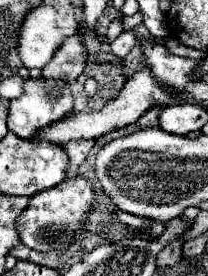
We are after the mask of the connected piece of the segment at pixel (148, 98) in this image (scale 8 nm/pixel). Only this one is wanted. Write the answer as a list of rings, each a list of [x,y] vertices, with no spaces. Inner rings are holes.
[[[142,69],[138,73],[134,73],[132,77],[128,77],[124,89],[118,93],[118,97],[110,99],[104,103],[104,107],[100,111],[92,111],[92,113],[78,113],[78,111],[72,111],[68,113],[66,117],[54,121],[52,125],[46,125],[46,129],[38,129],[34,133],[34,139],[36,141],[50,141],[50,143],[56,143],[56,145],[64,145],[72,139],[98,139],[114,129],[120,129],[128,123],[134,123],[146,109],[150,109],[154,103],[158,105],[174,105],[178,103],[176,99],[176,93],[170,91],[170,89],[162,89],[156,81],[154,81],[154,75],[150,69]]]

